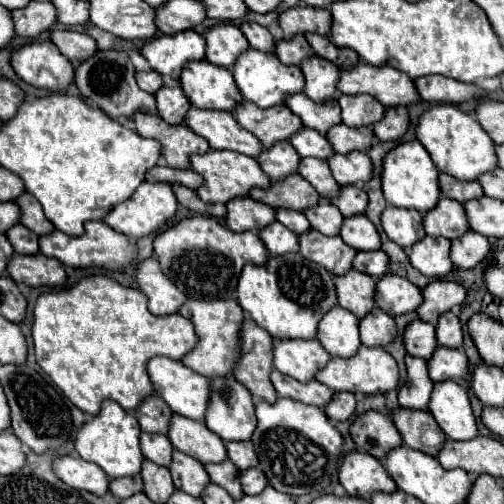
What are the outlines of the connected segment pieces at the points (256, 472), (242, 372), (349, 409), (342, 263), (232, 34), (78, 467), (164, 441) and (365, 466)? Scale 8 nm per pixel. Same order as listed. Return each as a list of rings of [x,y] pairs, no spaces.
[[[258,467],[240,473],[240,481],[242,481],[242,487],[244,487],[246,495],[260,495],[262,489],[268,487],[266,475]]]
[[[248,315],[242,325],[242,339],[242,359],[238,361],[234,377],[252,393],[254,399],[274,403],[274,399],[278,399],[274,385],[270,385],[274,339],[262,327],[254,325]]]
[[[346,391],[334,393],[334,399],[326,405],[324,411],[332,423],[348,421],[356,413],[356,399],[352,393],[346,393]]]
[[[314,229],[300,235],[300,251],[308,261],[326,267],[332,275],[346,275],[356,257],[356,249],[350,249],[342,239],[326,237]]]
[[[216,25],[216,27],[208,29],[208,33],[206,33],[206,61],[214,63],[214,65],[230,69],[234,65],[234,59],[238,59],[248,47],[250,47],[248,39],[234,25]]]
[[[58,457],[54,461],[54,473],[70,487],[74,489],[84,489],[90,491],[94,495],[104,497],[110,489],[110,481],[106,477],[106,473],[102,473],[102,469],[98,469],[98,465],[90,465],[86,461],[82,461],[80,457]]]
[[[142,433],[142,451],[144,451],[146,459],[154,461],[156,465],[168,467],[172,463],[172,451],[174,451],[174,447],[170,445],[166,435],[148,435],[148,433]]]
[[[352,451],[344,457],[340,467],[340,483],[352,497],[370,497],[378,491],[398,491],[382,463],[376,457],[360,451]]]

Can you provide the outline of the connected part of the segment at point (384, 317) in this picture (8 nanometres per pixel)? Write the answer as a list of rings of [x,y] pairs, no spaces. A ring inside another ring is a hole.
[[[374,309],[360,319],[360,341],[366,347],[386,347],[396,339],[396,321],[382,309]]]

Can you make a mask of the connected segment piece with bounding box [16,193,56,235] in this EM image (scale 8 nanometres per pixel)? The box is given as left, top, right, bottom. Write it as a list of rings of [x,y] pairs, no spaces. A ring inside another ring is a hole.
[[[24,193],[18,197],[16,201],[22,209],[22,225],[26,225],[30,231],[34,231],[36,235],[46,235],[52,233],[56,227],[52,225],[52,221],[44,215],[42,205],[38,203],[38,199],[30,193]]]

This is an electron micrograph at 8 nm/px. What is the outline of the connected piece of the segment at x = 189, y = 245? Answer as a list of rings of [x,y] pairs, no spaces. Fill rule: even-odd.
[[[196,215],[182,219],[174,227],[168,227],[154,241],[154,253],[162,265],[162,271],[176,283],[176,287],[190,299],[214,301],[214,299],[236,299],[238,277],[244,265],[252,263],[262,267],[268,261],[262,239],[254,233],[234,233],[224,227],[218,219]]]

